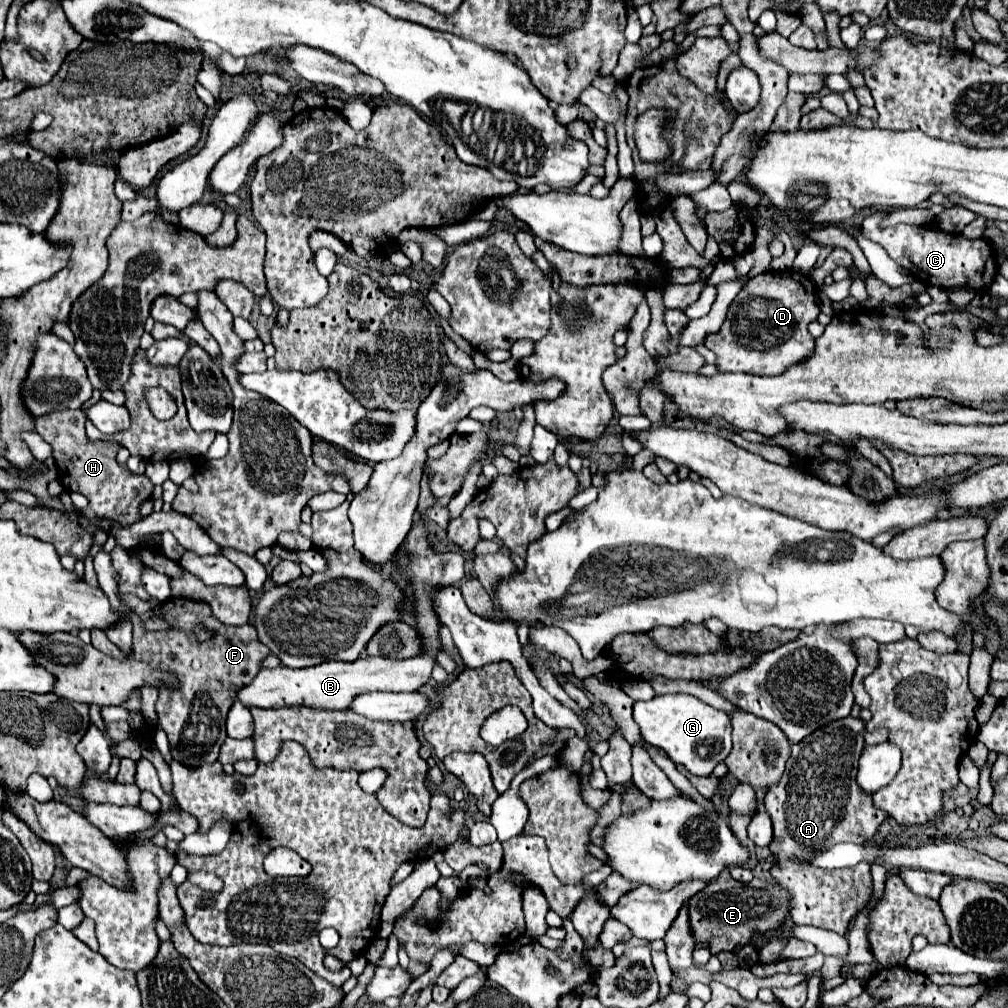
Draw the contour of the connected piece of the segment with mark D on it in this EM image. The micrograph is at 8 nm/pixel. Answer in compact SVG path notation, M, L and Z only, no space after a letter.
M767 271L753 277L733 299L721 329L705 339L705 347L717 355L721 373L779 375L785 367L807 359L815 347L807 325L819 315L819 293L811 279L799 271Z

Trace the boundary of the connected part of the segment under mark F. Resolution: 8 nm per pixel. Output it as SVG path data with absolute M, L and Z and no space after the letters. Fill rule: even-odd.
M169 599L163 603L163 609L167 621L171 621L175 629L167 629L163 633L143 633L139 625L133 625L133 659L159 669L173 669L181 681L179 693L167 693L167 689L163 689L157 701L159 725L169 737L171 757L187 767L215 763L227 737L227 711L235 703L237 691L251 683L259 673L261 659L269 655L269 649L255 641L253 625L225 627L213 617L209 605L187 599ZM199 623L219 633L211 641L197 643L195 637L191 637L191 629L195 629Z

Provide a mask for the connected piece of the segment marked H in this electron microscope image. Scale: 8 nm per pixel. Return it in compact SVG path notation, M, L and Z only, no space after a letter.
M81 409L43 415L35 419L35 431L53 447L53 459L63 487L85 495L89 499L89 509L97 517L107 517L121 525L131 525L141 519L139 505L151 497L153 483L145 475L135 475L127 465L117 463L119 445L107 445L107 441L91 441L87 437Z

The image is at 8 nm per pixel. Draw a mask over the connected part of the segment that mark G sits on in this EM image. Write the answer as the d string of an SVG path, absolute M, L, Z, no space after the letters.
M657 695L651 701L637 701L633 705L633 719L649 745L659 747L675 765L683 765L697 777L709 777L715 765L725 761L731 751L731 717L693 695Z

